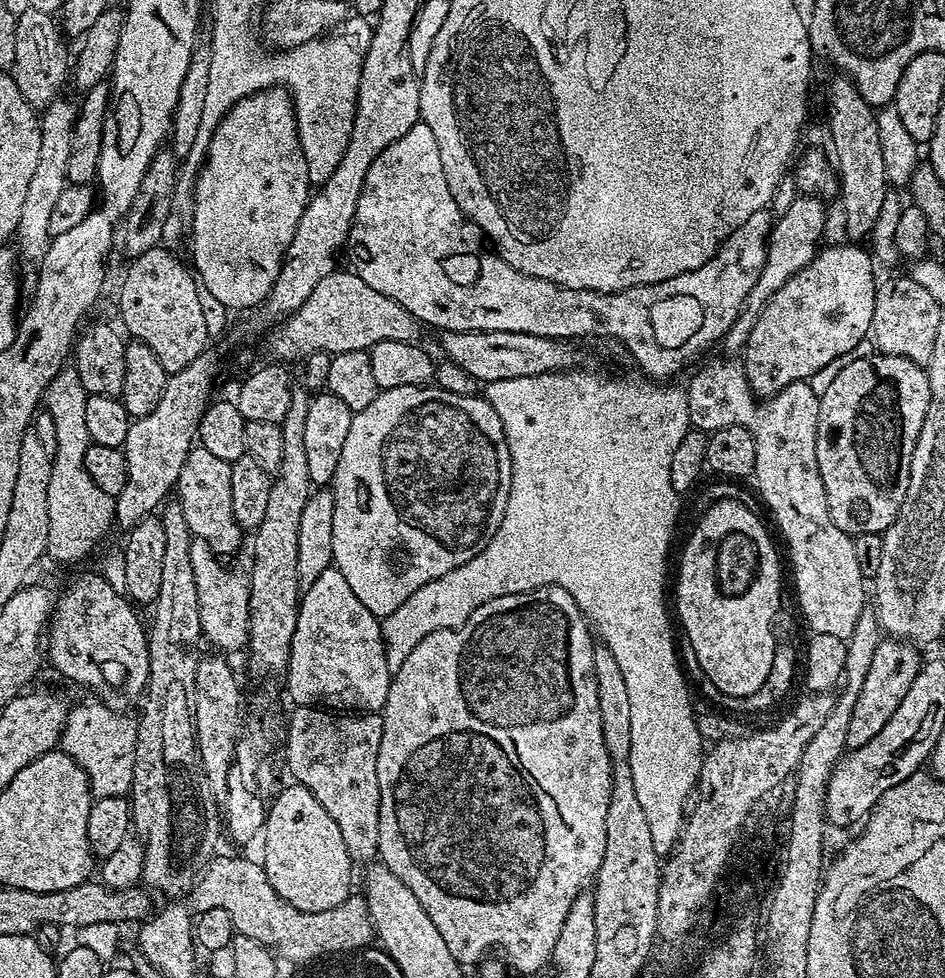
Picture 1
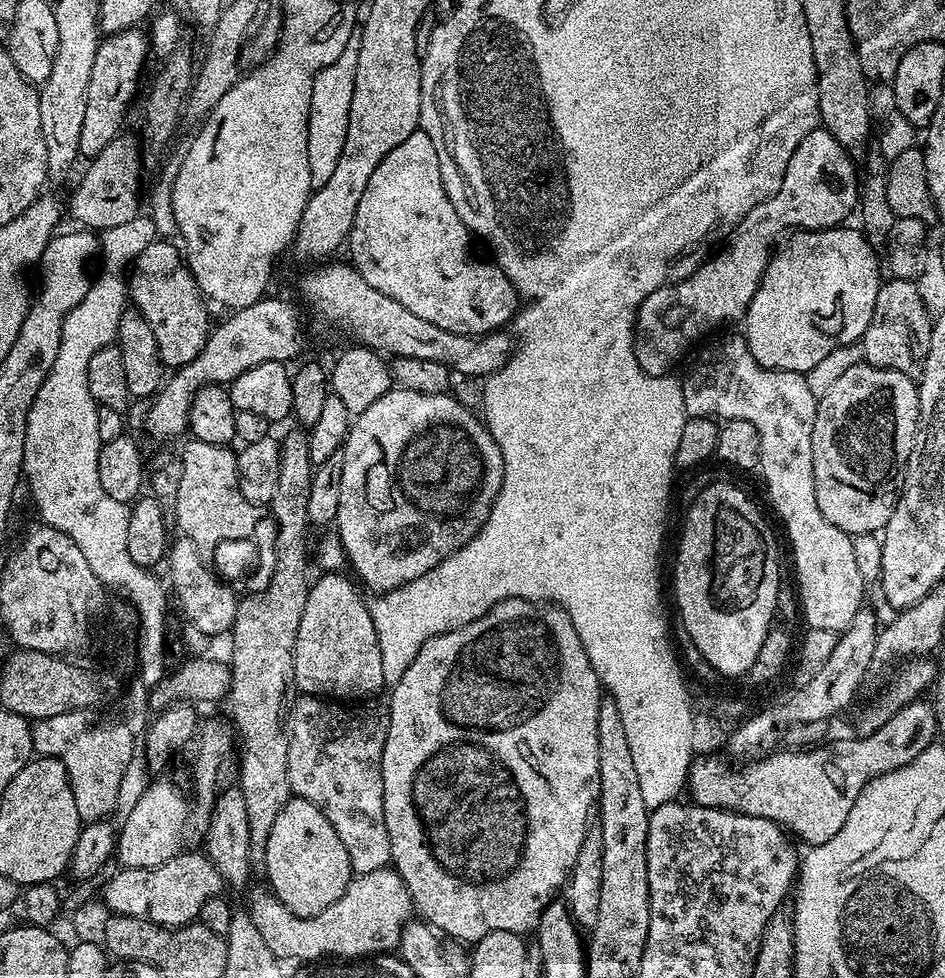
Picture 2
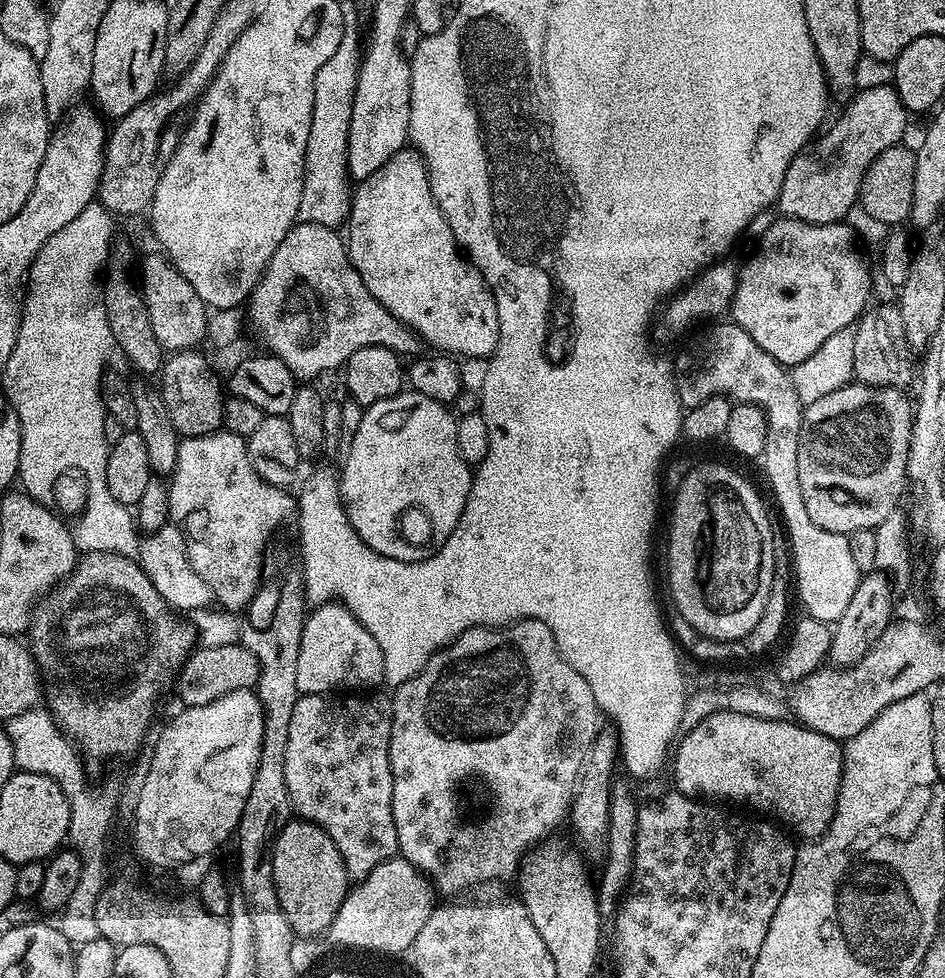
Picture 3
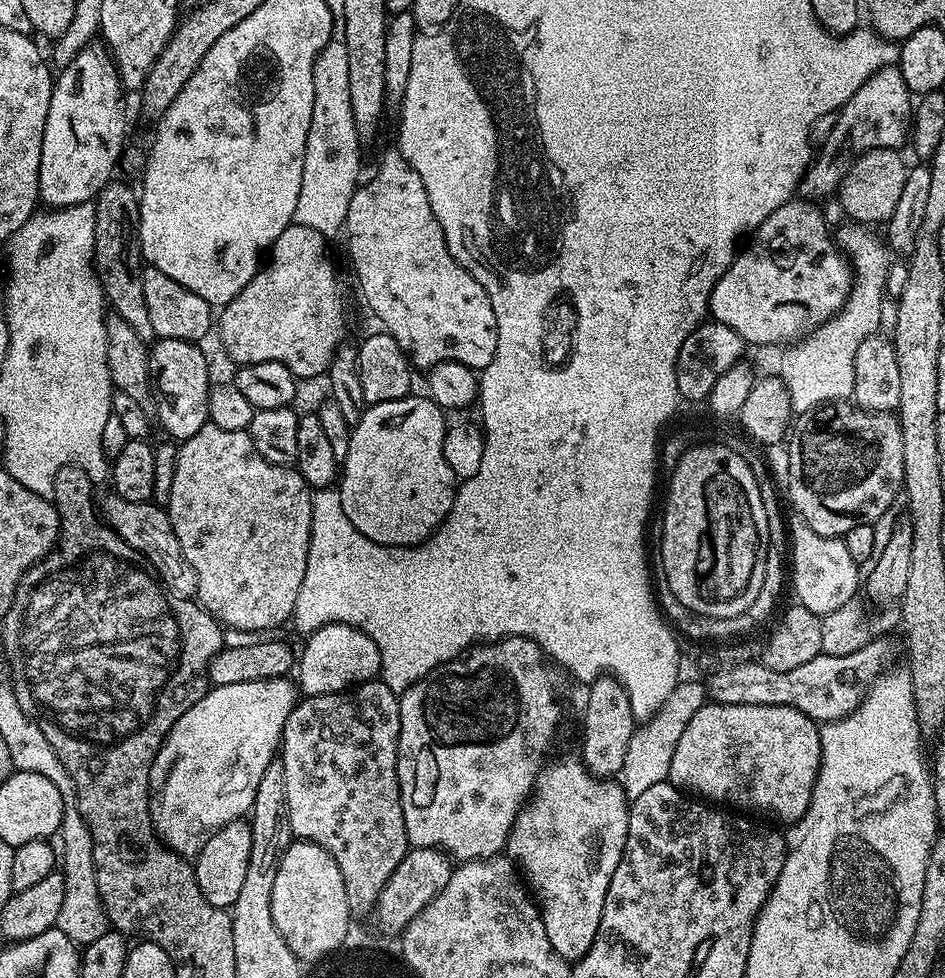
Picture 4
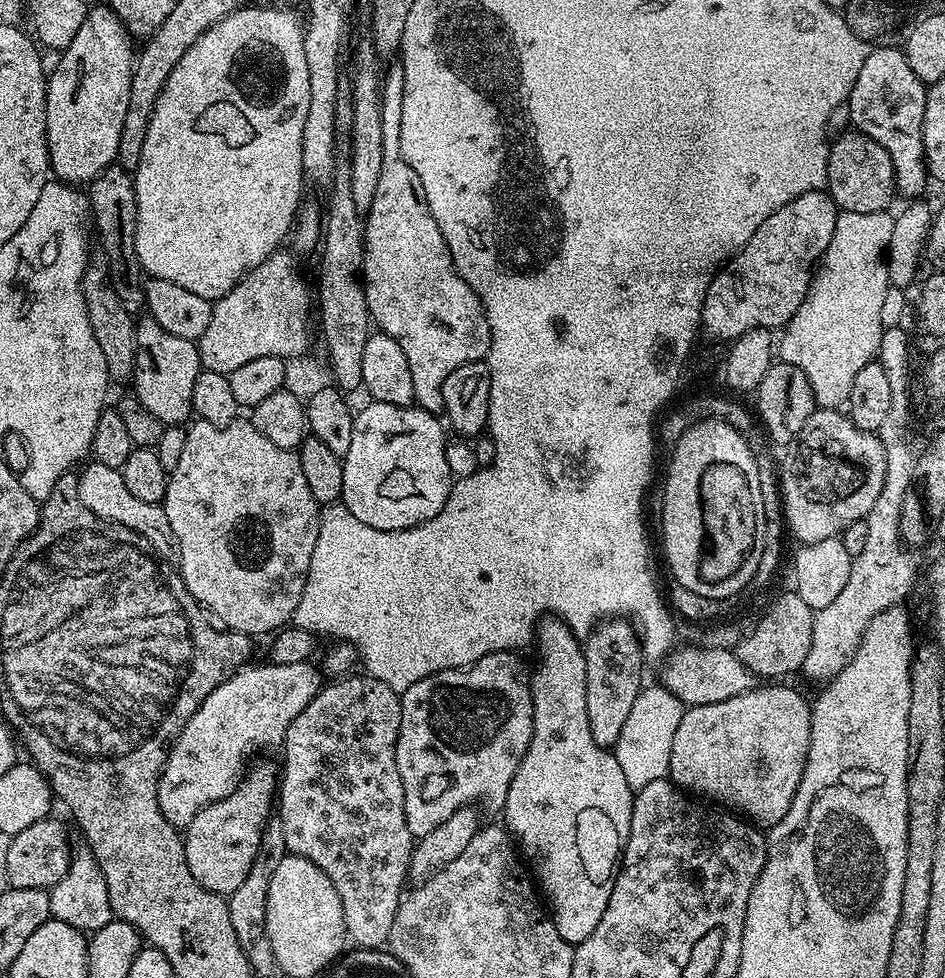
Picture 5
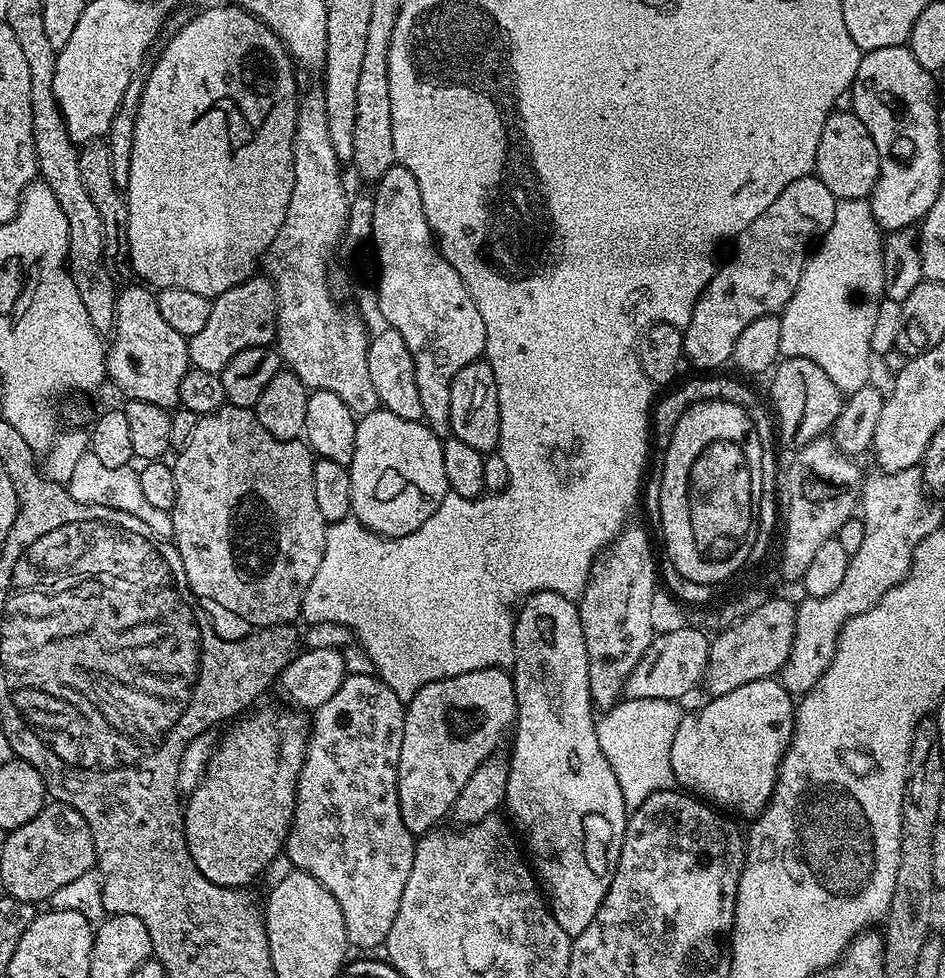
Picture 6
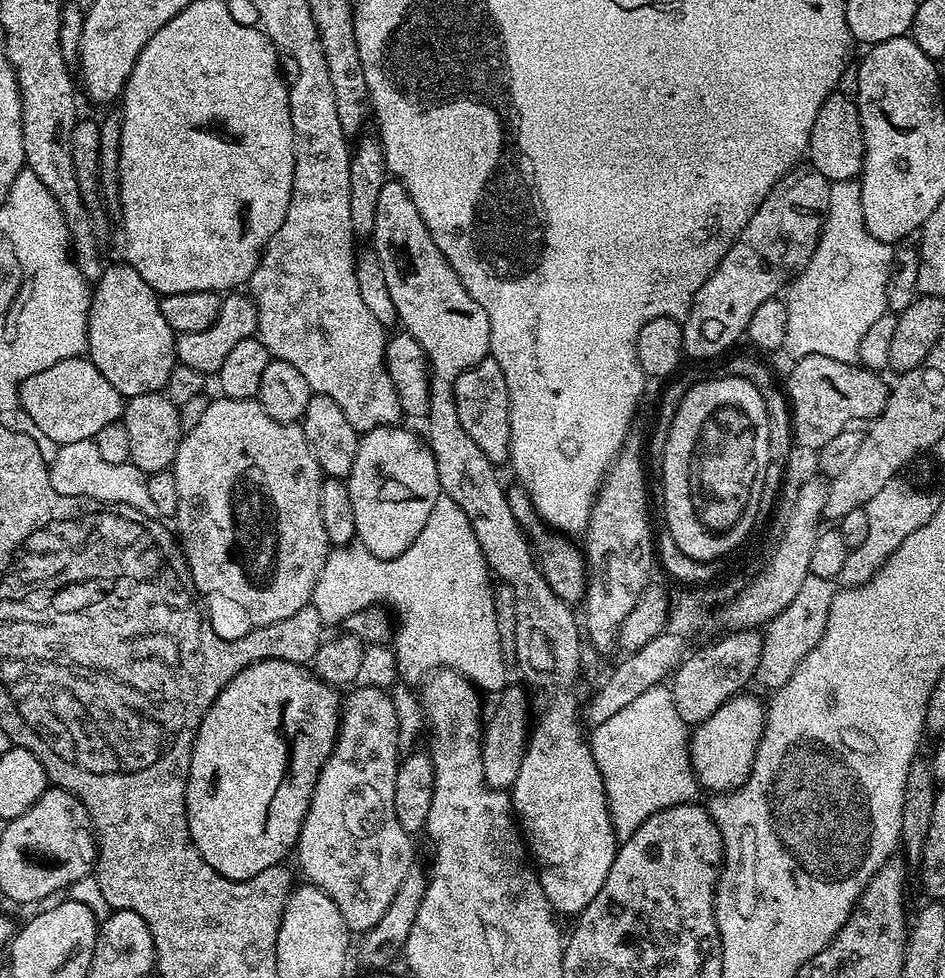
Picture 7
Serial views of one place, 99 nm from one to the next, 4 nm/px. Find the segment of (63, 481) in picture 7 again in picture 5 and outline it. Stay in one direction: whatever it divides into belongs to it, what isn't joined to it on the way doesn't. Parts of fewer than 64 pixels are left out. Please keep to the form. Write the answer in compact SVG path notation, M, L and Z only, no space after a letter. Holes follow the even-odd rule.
M95 462L89 463L88 466L85 472L79 473L78 498L82 498L82 506L86 506L86 510L94 510L94 514L106 522L134 530L144 543L149 544L157 557L165 561L175 561L178 556L178 542L174 538L174 530L170 530L170 521L166 519L163 504L151 504L134 498L134 494L130 494L126 487L126 482L122 482L119 468L102 466Z

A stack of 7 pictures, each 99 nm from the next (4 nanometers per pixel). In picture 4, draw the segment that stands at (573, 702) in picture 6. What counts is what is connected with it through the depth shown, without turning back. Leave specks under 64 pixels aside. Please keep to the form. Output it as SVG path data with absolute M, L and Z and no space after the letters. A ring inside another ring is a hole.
M579 755L560 756L557 760L549 759L536 775L532 795L520 809L508 835L507 855L522 869L523 879L546 926L546 938L550 938L550 946L554 946L557 954L569 962L581 960L586 950L590 950L594 934L598 934L606 890L610 890L610 878L618 870L626 846L629 803L629 796L615 779L597 779Z

